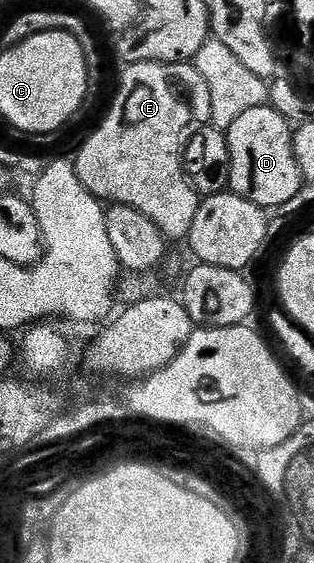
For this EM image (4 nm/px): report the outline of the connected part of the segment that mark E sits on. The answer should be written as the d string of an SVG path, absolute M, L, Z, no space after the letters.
M132 62L126 69L111 111L74 159L75 170L94 198L137 208L167 239L186 239L201 198L187 181L183 151L187 139L211 121L209 84L190 62Z

